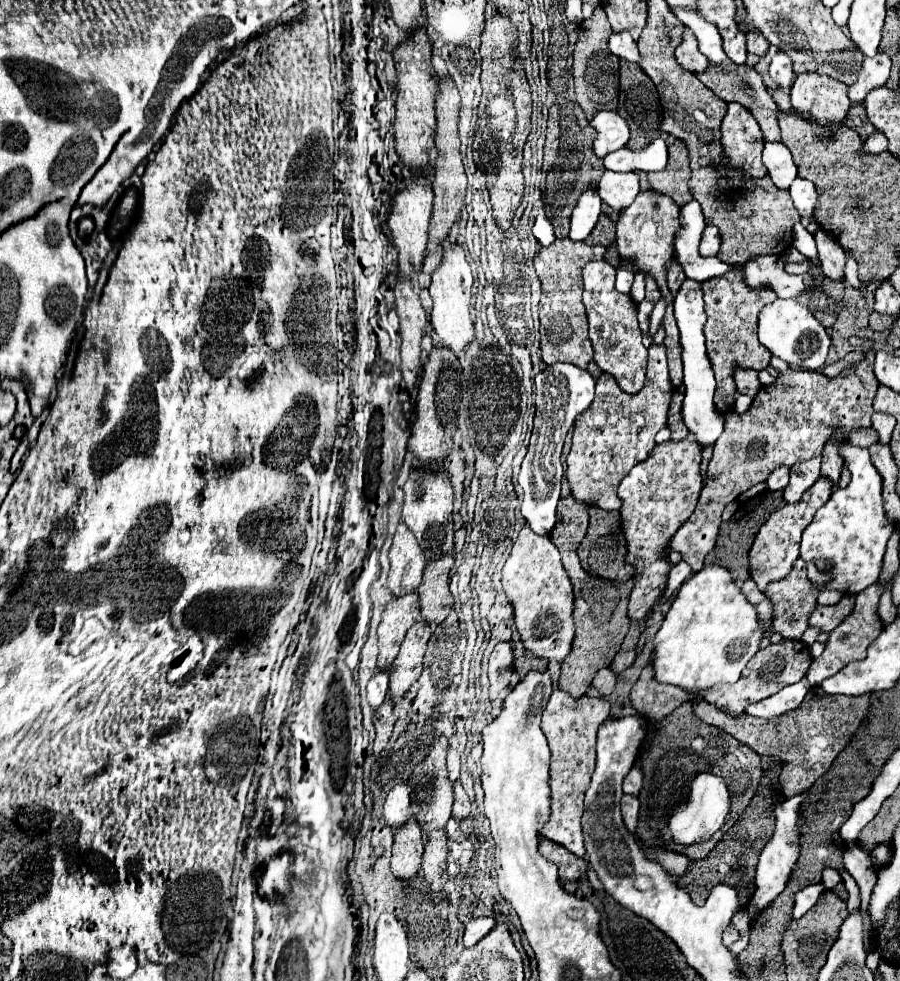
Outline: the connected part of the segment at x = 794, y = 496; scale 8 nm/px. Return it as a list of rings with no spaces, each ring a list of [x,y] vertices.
[[[820,456],[818,458],[810,458],[804,460],[800,464],[792,466],[792,474],[790,474],[790,482],[784,488],[784,500],[788,504],[796,504],[802,494],[820,478]]]

